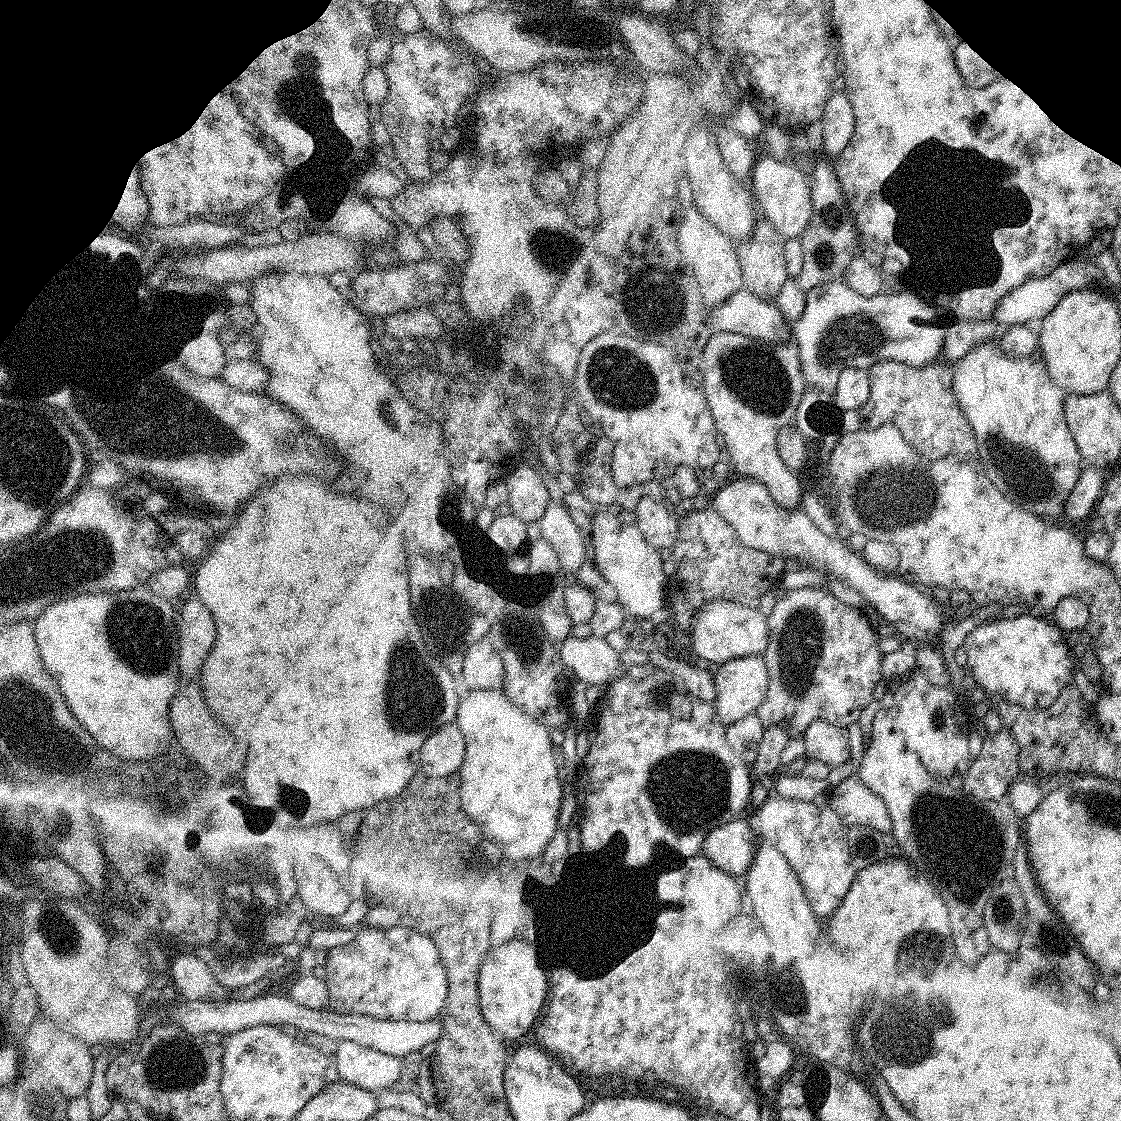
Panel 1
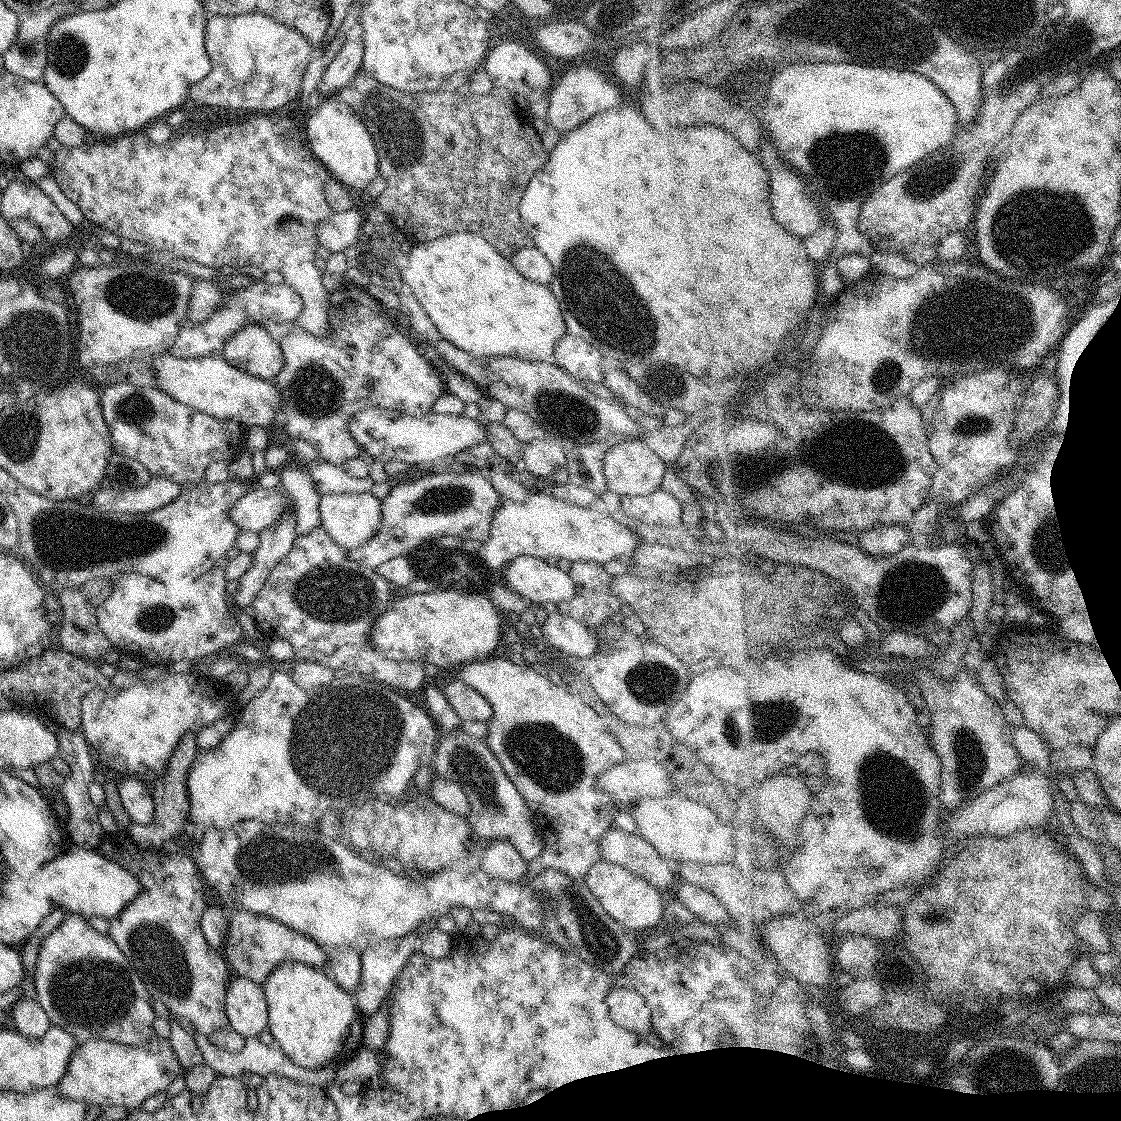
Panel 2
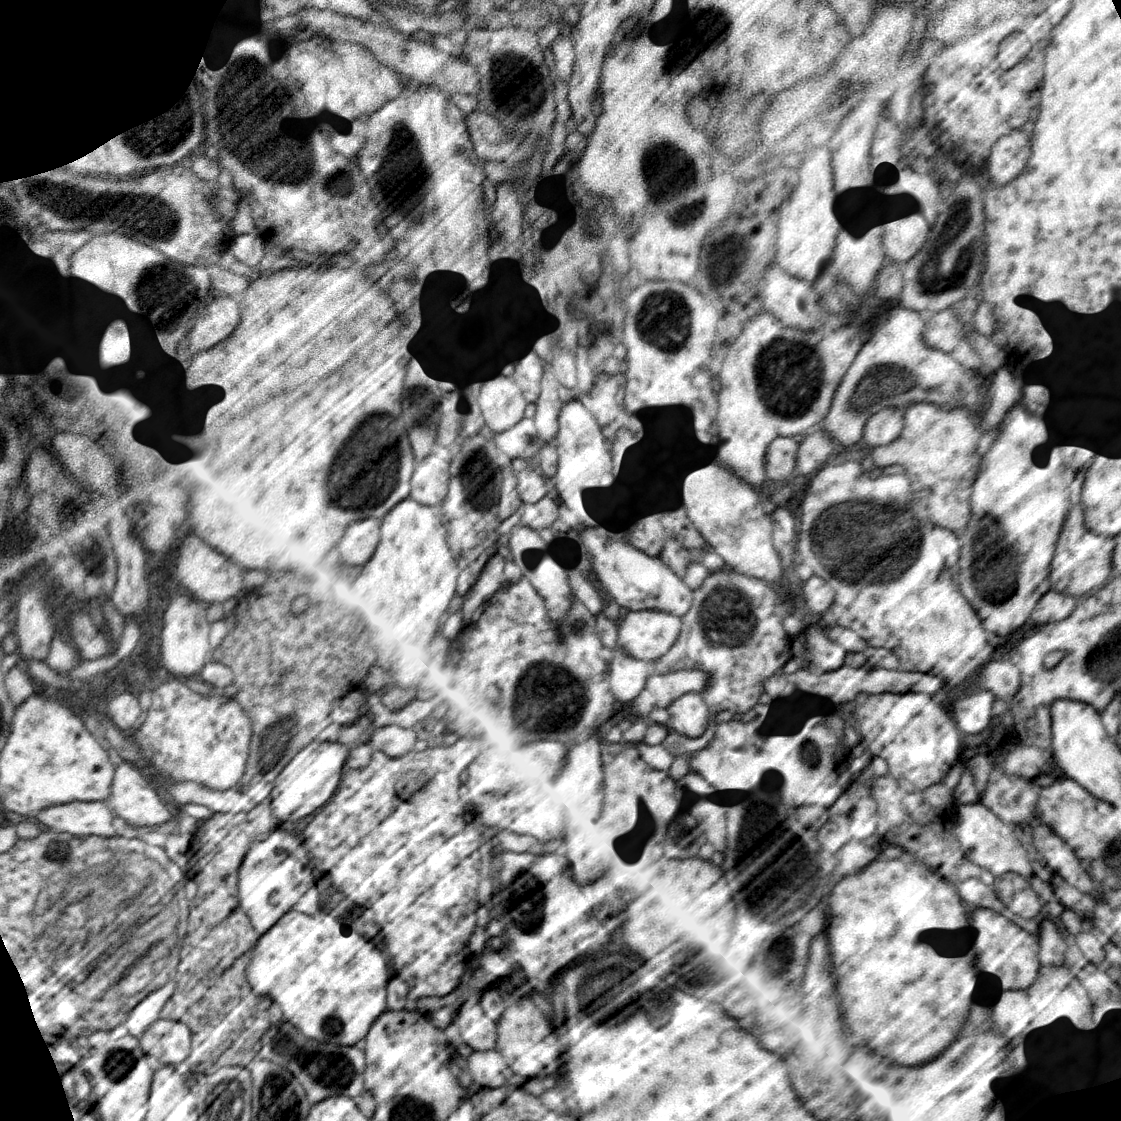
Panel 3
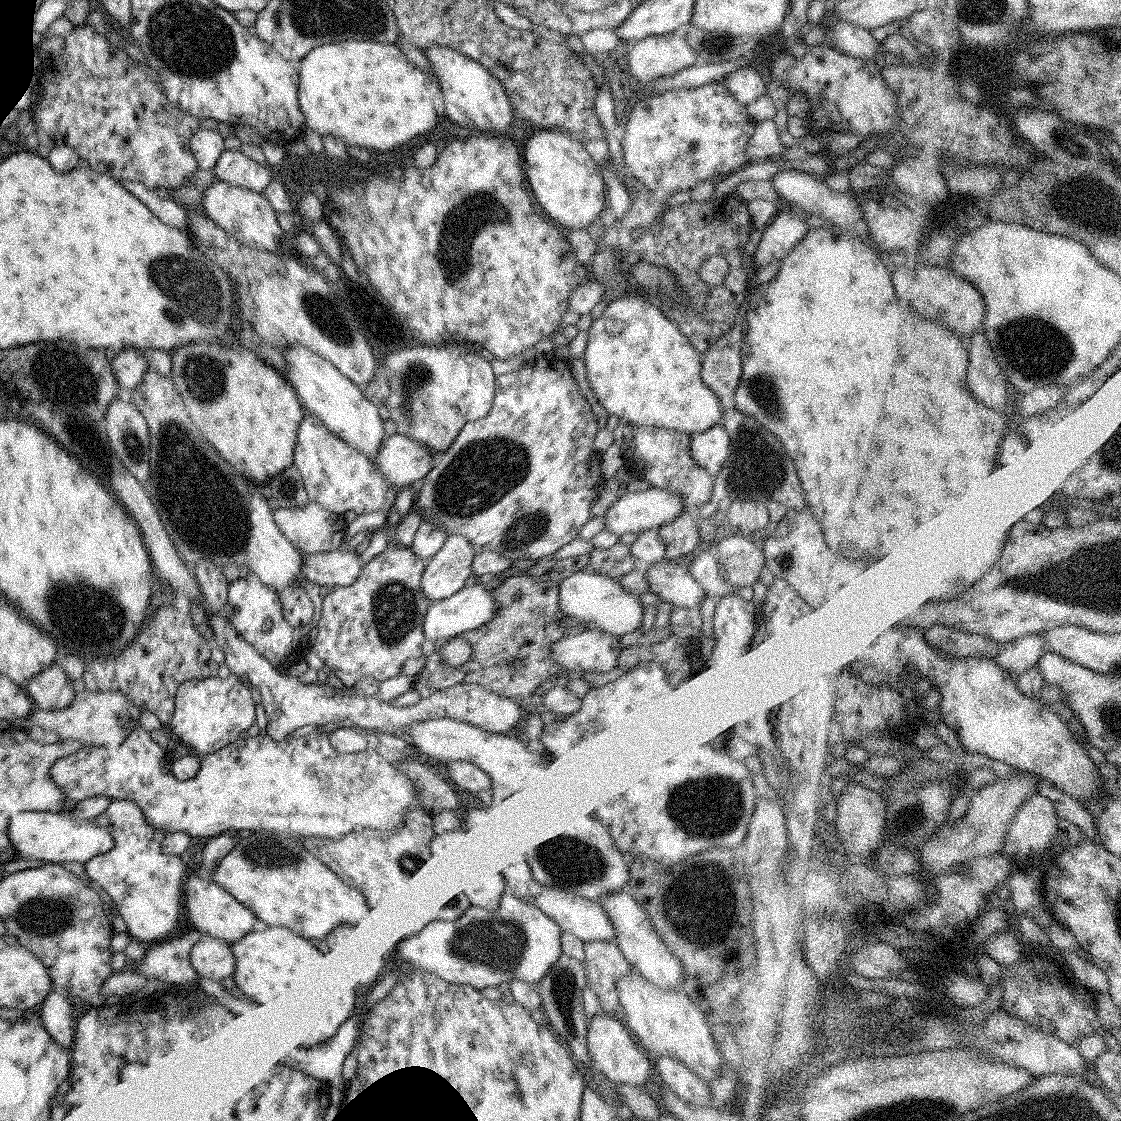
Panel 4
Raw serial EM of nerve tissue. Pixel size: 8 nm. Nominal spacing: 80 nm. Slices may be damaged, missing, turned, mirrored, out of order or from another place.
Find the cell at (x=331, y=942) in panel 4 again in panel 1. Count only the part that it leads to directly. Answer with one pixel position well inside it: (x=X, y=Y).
(x=1017, y=341)

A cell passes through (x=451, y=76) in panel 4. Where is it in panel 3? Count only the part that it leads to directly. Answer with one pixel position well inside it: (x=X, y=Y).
(x=276, y=879)

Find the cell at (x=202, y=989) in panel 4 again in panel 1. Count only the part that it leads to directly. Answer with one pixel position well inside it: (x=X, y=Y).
(x=1038, y=298)

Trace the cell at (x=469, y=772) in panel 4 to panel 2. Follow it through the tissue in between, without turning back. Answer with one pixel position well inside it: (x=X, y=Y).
(x=471, y=707)

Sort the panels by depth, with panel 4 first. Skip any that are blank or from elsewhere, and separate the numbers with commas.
4, 1, 3, 2

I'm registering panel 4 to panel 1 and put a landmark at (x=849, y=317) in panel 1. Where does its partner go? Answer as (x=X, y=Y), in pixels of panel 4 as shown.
(x=521, y=947)

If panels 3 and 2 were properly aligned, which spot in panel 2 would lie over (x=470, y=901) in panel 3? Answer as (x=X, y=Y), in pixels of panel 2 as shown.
(x=144, y=248)

